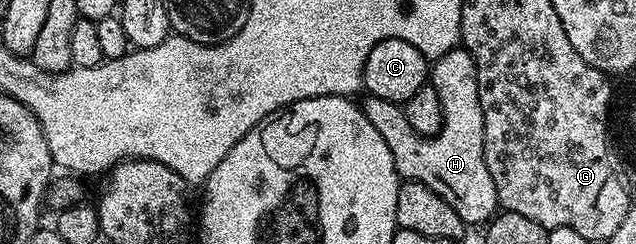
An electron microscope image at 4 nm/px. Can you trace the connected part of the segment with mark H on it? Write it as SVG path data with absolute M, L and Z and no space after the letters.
M458 48L436 59L431 66L431 84L435 92L439 92L439 104L443 108L443 128L432 138L425 138L416 134L409 122L398 120L393 126L393 134L391 133L391 156L395 160L395 168L404 181L418 182L431 188L435 196L443 196L443 200L447 200L447 204L451 204L451 208L459 212L466 224L488 223L498 213L499 203L495 180L491 180L491 172L487 172L487 160L483 156L483 108L479 104L479 80L475 60L468 50Z

